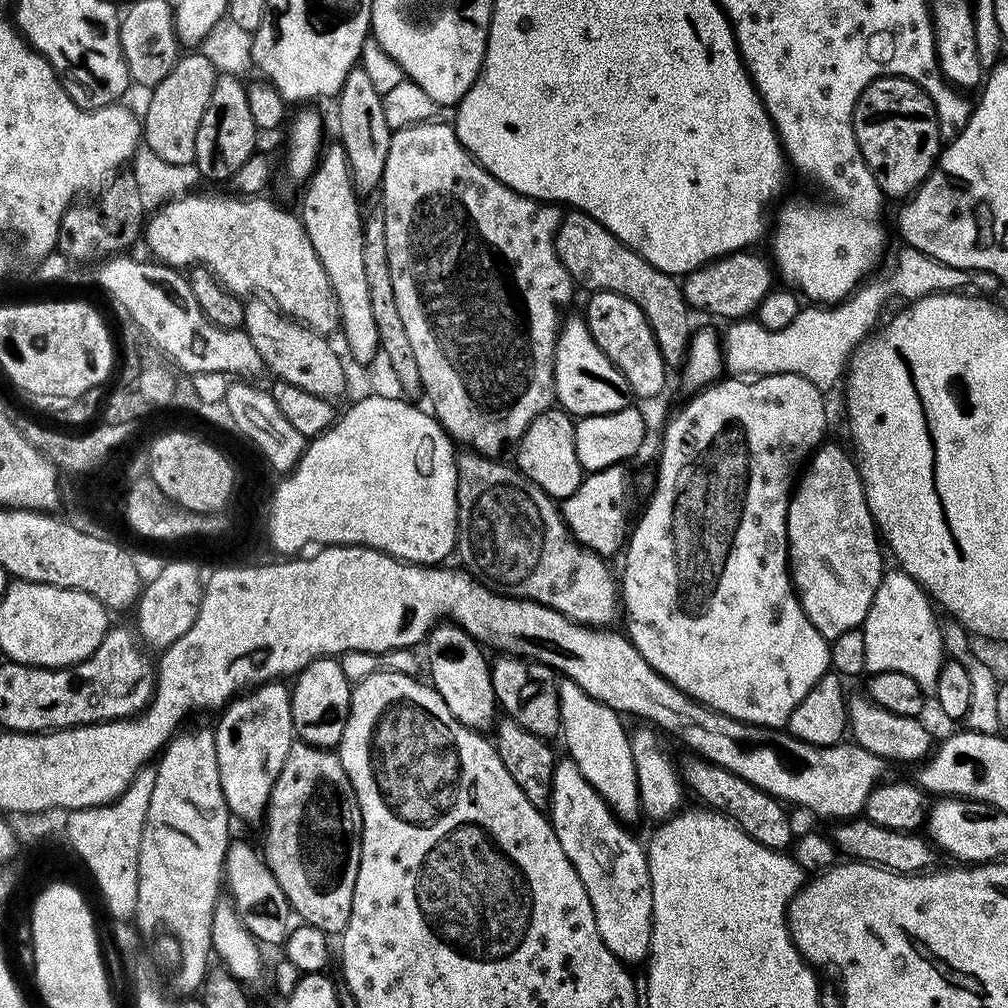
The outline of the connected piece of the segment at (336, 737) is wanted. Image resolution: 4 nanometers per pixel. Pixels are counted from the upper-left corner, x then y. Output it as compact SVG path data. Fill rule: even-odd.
M321 658L307 664L291 685L292 721L296 736L315 748L335 749L346 730L352 705L353 681L342 670L339 659Z

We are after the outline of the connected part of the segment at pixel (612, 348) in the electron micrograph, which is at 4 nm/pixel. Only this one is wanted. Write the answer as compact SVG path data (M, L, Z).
M596 290L589 296L592 297L588 300L586 311L588 329L590 334L594 334L594 342L598 342L602 354L606 354L606 358L610 358L610 362L614 362L617 370L624 375L633 397L640 399L641 396L648 400L658 395L668 380L670 369L664 362L658 342L650 330L650 322L646 322L642 310L638 310L630 298L622 298L622 294Z

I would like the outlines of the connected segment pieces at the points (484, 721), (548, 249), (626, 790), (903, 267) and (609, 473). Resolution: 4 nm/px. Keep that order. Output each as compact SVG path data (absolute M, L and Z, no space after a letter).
M441 622L429 632L426 641L427 648L428 668L432 671L430 683L432 687L438 690L438 694L442 694L442 702L446 702L446 706L450 706L450 714L454 714L454 718L458 718L458 722L462 722L467 728L475 728L477 730L491 729L497 719L498 705L494 694L494 686L492 685L490 660L489 657L484 657L485 649L467 630L451 622Z
M423 122L407 128L397 128L392 133L390 150L386 154L382 193L384 192L384 221L386 222L386 254L390 258L390 279L394 282L394 298L398 301L398 314L410 338L414 359L418 361L418 374L423 395L428 395L431 411L445 432L457 445L477 452L491 460L507 461L516 451L522 434L538 414L553 407L556 400L554 380L554 356L556 340L560 336L562 315L560 307L572 300L574 281L572 275L562 266L556 253L556 231L562 219L559 207L548 202L532 200L515 192L500 180L496 180L460 144L456 129L451 123Z
M567 678L559 681L560 685L560 730L564 736L564 744L568 747L567 755L576 763L582 778L590 782L592 789L608 803L609 808L616 813L621 821L629 822L641 815L640 786L636 781L636 767L632 757L632 742L629 729L624 729L621 713L615 712L610 706L598 702L582 688Z
M905 247L903 251L889 272L881 271L875 278L861 284L848 299L831 306L801 307L798 318L794 318L794 322L783 330L766 330L766 326L759 324L755 318L729 323L725 327L728 329L722 332L722 355L727 375L732 378L759 378L777 376L780 372L794 374L806 378L806 382L814 385L819 392L828 394L839 380L841 383L845 379L852 351L877 327L876 319L887 300L895 296L904 300L900 302L920 300L936 292L955 292L972 281L977 287L975 289L984 294L994 294L992 292L997 293L1001 289L1000 280L989 272L970 272L946 266L910 247Z
M615 464L609 468L603 468L597 472L589 472L583 477L574 490L574 494L567 496L559 505L559 510L564 516L564 521L568 523L568 528L572 532L573 538L585 548L592 552L597 552L599 556L612 558L616 551L619 553L625 547L630 535L630 520L628 524L628 472L624 464Z

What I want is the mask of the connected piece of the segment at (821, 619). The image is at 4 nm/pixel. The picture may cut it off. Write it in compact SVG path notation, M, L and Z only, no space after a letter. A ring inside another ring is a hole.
M825 442L812 453L788 503L788 554L790 575L806 610L810 622L824 637L833 642L852 629L859 629L874 602L880 580L886 571L880 557L882 540L864 497L864 483L860 481L860 469L844 448Z

